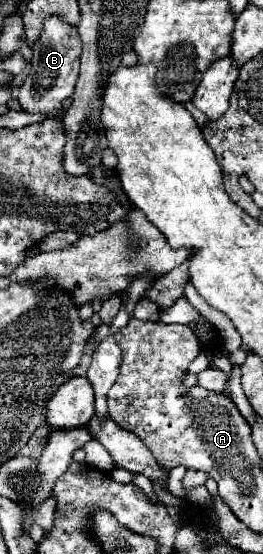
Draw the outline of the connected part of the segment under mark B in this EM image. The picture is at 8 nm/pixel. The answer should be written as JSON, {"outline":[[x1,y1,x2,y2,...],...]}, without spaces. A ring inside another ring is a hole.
{"outline":[[49,17,43,23,41,39,33,47,31,71,19,89,19,103,25,113,43,113,49,119,59,119,65,115,63,103,67,97,73,97,77,77,79,77,79,53,81,39,75,27,67,25,57,17]]}

